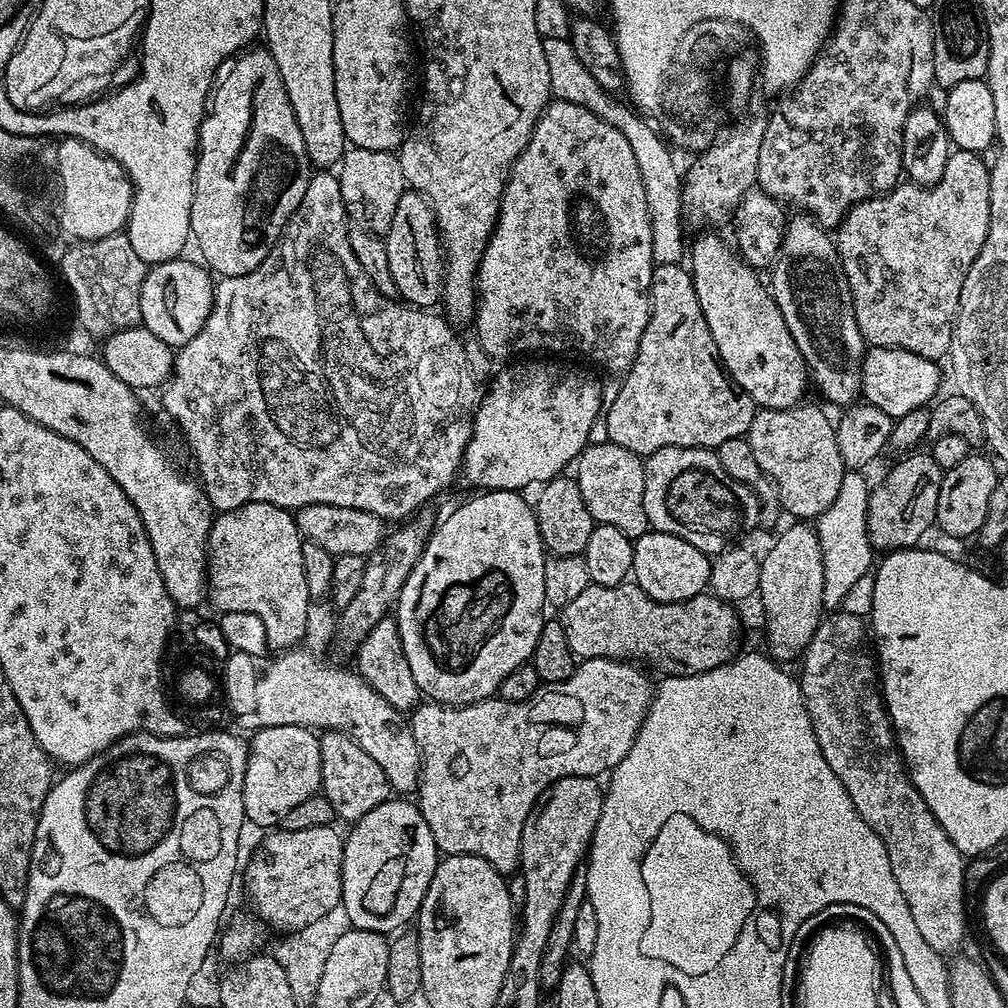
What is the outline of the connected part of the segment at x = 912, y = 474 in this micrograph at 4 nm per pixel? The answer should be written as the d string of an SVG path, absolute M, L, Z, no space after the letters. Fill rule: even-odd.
M908 454L884 476L880 485L871 489L868 497L868 533L873 549L887 554L897 548L915 548L928 531L933 531L938 510L938 490L945 469L934 462L931 454Z

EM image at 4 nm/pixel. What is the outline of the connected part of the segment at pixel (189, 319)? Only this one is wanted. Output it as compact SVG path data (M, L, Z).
M184 259L151 265L142 282L142 326L150 330L150 334L162 338L162 342L173 346L190 342L190 338L202 330L212 309L213 273L195 259Z

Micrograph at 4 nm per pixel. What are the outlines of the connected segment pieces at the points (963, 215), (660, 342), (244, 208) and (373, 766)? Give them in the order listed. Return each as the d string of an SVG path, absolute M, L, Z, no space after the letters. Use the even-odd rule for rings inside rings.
M953 151L946 162L946 170L937 184L925 186L911 182L901 182L882 196L871 196L861 204L855 204L844 217L835 237L837 250L843 260L846 278L850 282L850 290L854 298L854 314L858 318L858 330L862 330L865 345L873 348L901 348L910 350L927 360L943 361L952 351L952 331L956 325L956 315L960 312L960 295L962 282L966 282L966 274L970 266L978 258L982 246L986 242L986 234L990 230L990 168L985 157L975 152Z
M683 263L656 264L652 270L652 291L650 293L650 311L646 330L642 334L642 342L638 342L638 354L621 383L621 390L614 398L613 405L606 412L606 427L609 430L608 439L611 443L622 446L642 458L654 455L663 448L707 448L715 450L722 442L730 442L730 438L739 436L747 437L748 427L752 425L756 417L758 405L741 388L732 383L732 377L724 371L724 365L720 362L718 346L714 346L714 334L710 334L710 326L706 326L706 314L702 314L702 306L698 306L698 294L694 290L691 271Z
M249 46L220 63L210 103L200 124L190 206L191 239L200 247L199 259L220 278L250 274L250 270L262 266L272 247L280 241L288 220L298 210L314 171L282 74L278 74L278 66L267 47L256 47Z
M325 731L320 736L320 786L322 794L334 806L337 817L342 821L355 822L362 814L370 814L374 806L389 799L390 789L382 766L351 740L345 732Z

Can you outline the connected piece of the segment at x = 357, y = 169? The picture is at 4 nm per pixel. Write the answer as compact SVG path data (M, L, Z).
M349 147L338 165L340 189L344 207L361 216L361 221L377 234L386 234L390 222L394 222L394 210L398 207L398 198L406 190L400 158L396 152L382 150L362 150Z

